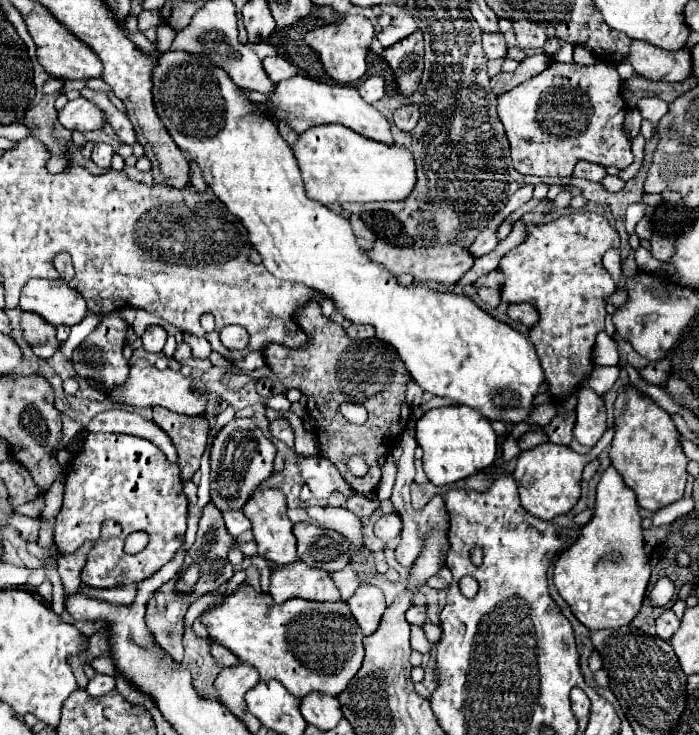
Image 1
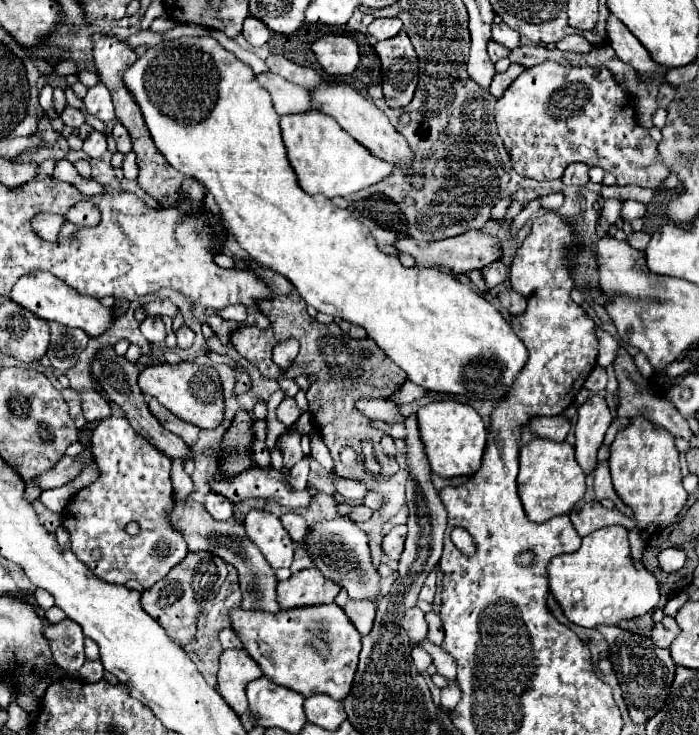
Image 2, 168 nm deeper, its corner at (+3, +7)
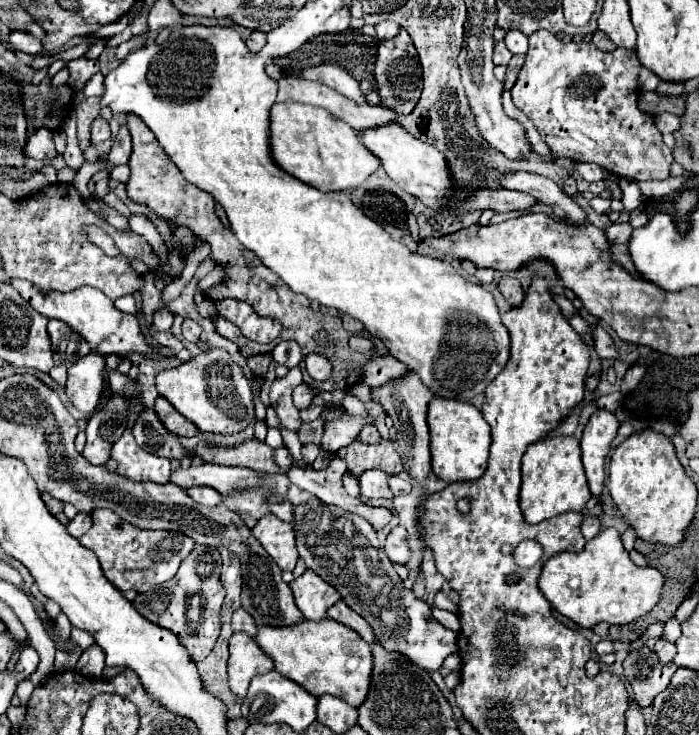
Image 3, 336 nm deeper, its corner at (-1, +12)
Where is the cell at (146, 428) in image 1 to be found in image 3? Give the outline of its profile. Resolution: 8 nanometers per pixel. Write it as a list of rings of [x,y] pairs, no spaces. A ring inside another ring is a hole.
[[[97,352],[87,354],[69,368],[65,394],[79,412],[93,414],[97,410],[103,390],[103,370],[105,358]]]

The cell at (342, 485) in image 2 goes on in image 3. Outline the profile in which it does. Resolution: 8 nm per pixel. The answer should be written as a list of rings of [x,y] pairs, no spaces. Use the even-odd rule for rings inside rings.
[[[369,470],[359,478],[361,494],[367,498],[393,498],[389,484],[387,484],[387,474],[381,470]]]

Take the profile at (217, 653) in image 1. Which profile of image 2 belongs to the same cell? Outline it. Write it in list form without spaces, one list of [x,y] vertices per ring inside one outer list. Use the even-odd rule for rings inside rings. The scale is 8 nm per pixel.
[[[227,627],[219,633],[219,641],[221,641],[223,649],[241,649],[241,641],[237,639],[237,635],[233,633],[231,627]]]

